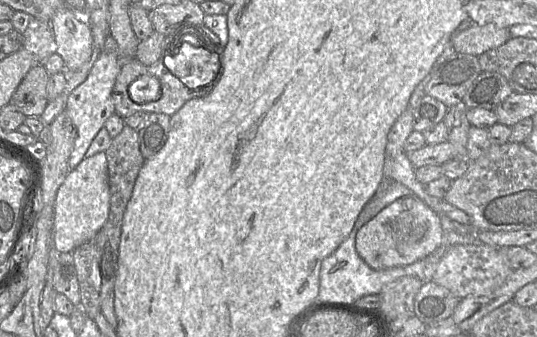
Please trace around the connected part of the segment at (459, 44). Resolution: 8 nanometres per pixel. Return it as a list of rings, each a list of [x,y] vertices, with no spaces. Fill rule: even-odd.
[[[470,24],[459,34],[451,36],[451,43],[457,53],[479,56],[496,48],[510,38],[508,28],[500,28],[495,24]]]

